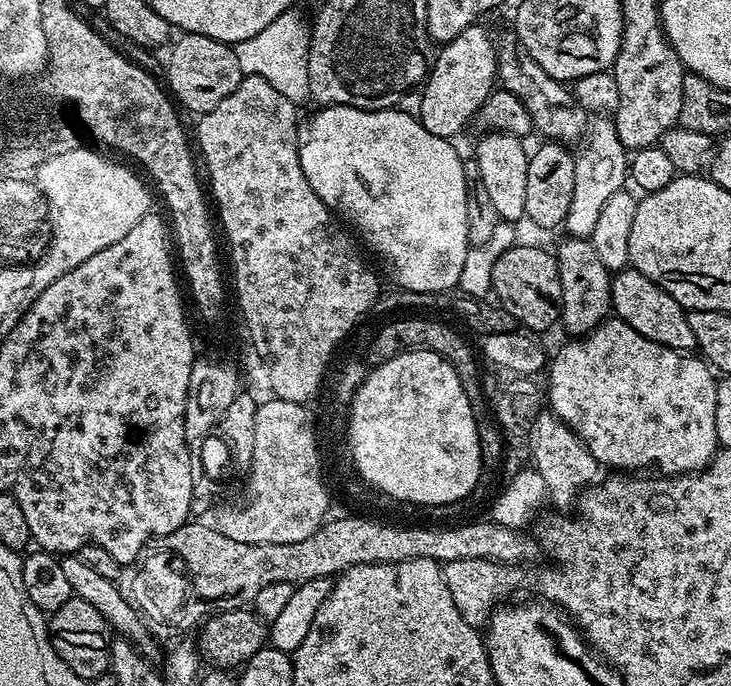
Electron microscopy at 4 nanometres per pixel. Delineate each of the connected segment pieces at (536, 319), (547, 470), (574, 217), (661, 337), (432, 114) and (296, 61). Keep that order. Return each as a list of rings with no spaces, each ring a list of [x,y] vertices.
[[[517,243],[508,248],[494,262],[492,289],[500,307],[514,314],[517,325],[529,332],[544,334],[544,331],[560,318],[560,299],[562,286],[558,278],[556,257],[544,248],[535,248],[532,244]]]
[[[542,410],[537,413],[527,432],[526,442],[532,456],[532,466],[541,474],[548,488],[547,497],[550,502],[552,500],[557,511],[564,512],[571,505],[573,507],[583,491],[601,479],[602,466],[572,429],[563,420],[558,420],[551,411]]]
[[[600,114],[589,119],[588,128],[574,155],[574,195],[570,198],[570,210],[566,210],[563,227],[571,237],[585,239],[591,237],[598,223],[598,214],[602,214],[602,206],[606,206],[606,202],[625,187],[629,179],[630,152],[622,146],[622,138],[618,138],[615,119]]]
[[[621,268],[612,276],[611,311],[619,320],[626,322],[626,326],[638,330],[642,338],[650,338],[650,342],[658,342],[667,348],[686,353],[696,348],[694,330],[690,330],[686,309],[636,268]]]
[[[477,22],[470,25],[466,30],[460,32],[458,38],[454,38],[448,44],[439,49],[440,53],[435,53],[434,63],[428,69],[428,75],[422,85],[422,91],[418,96],[418,119],[430,134],[445,138],[456,138],[456,135],[463,130],[467,124],[473,123],[479,108],[486,102],[486,98],[497,87],[496,79],[496,45],[497,41],[492,40],[492,36],[483,28],[483,23]]]
[[[289,10],[278,14],[270,26],[265,26],[263,30],[258,30],[258,34],[253,34],[242,42],[238,42],[234,47],[238,66],[244,76],[257,76],[266,78],[278,94],[286,94],[290,102],[297,106],[303,106],[310,100],[310,74],[308,73],[308,51],[312,41],[312,30],[309,17],[304,17],[297,10]]]

